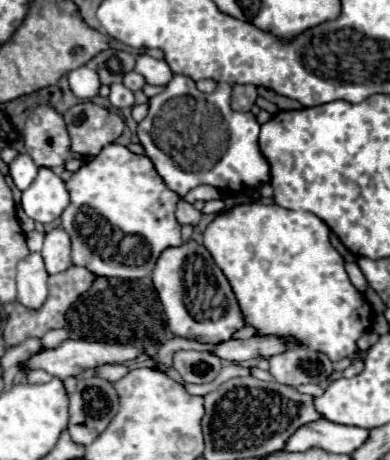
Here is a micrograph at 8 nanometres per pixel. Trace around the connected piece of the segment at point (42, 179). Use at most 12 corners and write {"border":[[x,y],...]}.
{"border":[[39,168],[23,192],[23,210],[47,224],[69,204],[65,182]]}

